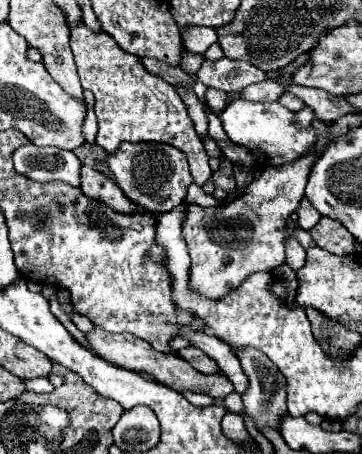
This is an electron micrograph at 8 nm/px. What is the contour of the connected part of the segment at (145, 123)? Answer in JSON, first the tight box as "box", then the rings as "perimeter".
{"box":[72,23,212,187],"perimeter":[[[84,23],[72,29],[72,53],[82,87],[94,93],[94,111],[98,117],[96,143],[106,149],[106,153],[114,153],[120,141],[160,141],[186,153],[190,173],[198,187],[210,179],[212,169],[208,165],[208,155],[198,133],[192,129],[192,119],[188,117],[182,97],[172,85],[168,85],[162,77],[146,73],[144,65],[140,65],[140,57],[120,49],[104,31],[92,33]]]}

